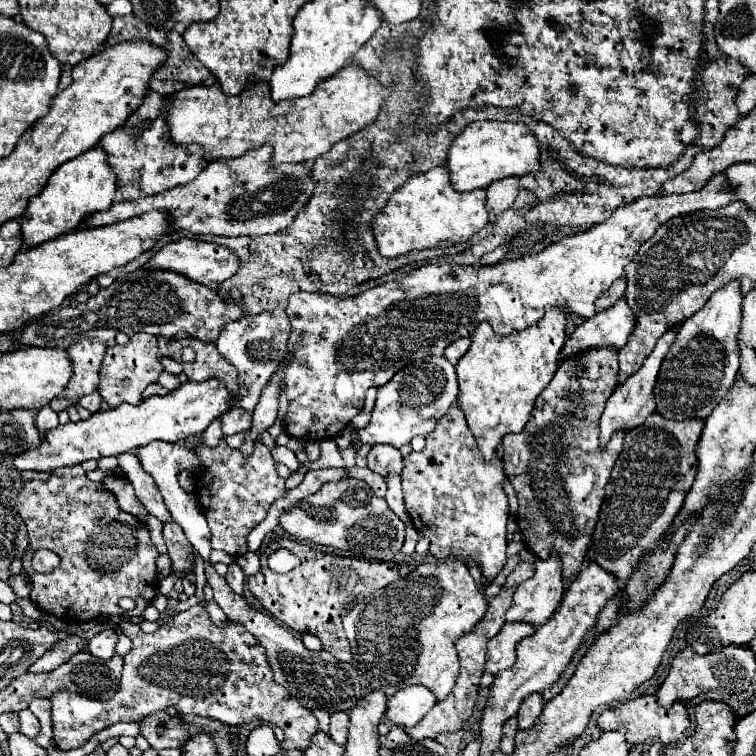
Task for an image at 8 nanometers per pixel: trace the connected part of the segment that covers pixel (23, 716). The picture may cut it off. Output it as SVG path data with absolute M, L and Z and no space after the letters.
M25 709L25 711L19 713L19 719L21 719L21 733L27 735L29 739L35 739L39 735L39 721L37 721L37 717L29 709Z

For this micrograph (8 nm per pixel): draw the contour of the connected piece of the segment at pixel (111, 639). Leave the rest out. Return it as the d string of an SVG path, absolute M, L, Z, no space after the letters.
M105 629L105 631L97 633L93 639L89 639L87 651L91 655L107 661L115 653L115 645L117 645L117 631L115 629Z

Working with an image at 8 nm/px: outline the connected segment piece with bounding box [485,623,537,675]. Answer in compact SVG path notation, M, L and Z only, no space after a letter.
M505 623L501 633L487 643L485 671L491 671L493 675L497 675L499 671L513 667L513 663L515 663L515 645L521 639L533 635L535 629L537 627L533 627L529 623Z

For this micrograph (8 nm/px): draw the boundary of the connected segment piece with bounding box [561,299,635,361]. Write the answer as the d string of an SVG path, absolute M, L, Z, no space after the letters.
M621 299L607 311L601 311L595 317L587 319L571 333L571 337L563 345L561 361L597 347L613 347L619 351L627 343L633 327L635 315L625 305L625 299Z

